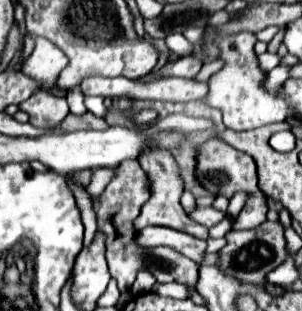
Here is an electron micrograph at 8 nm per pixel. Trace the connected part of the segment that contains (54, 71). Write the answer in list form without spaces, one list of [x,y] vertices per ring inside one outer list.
[[[32,36],[32,38],[34,38],[34,50],[24,60],[22,72],[32,76],[34,80],[44,82],[44,88],[50,88],[50,92],[62,94],[54,82],[56,82],[56,76],[60,74],[60,70],[68,64],[68,58],[64,56],[64,52],[58,46],[54,46],[46,38],[40,38],[40,36]]]

